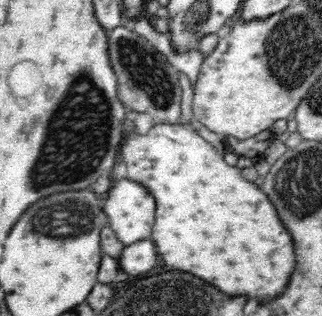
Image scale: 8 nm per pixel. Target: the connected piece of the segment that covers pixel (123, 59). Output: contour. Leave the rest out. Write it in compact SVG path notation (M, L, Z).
M117 26L107 33L109 39L110 62L118 74L118 98L126 109L136 113L158 116L157 124L176 124L181 115L182 88L178 71L168 63L162 54L144 37L128 29Z

